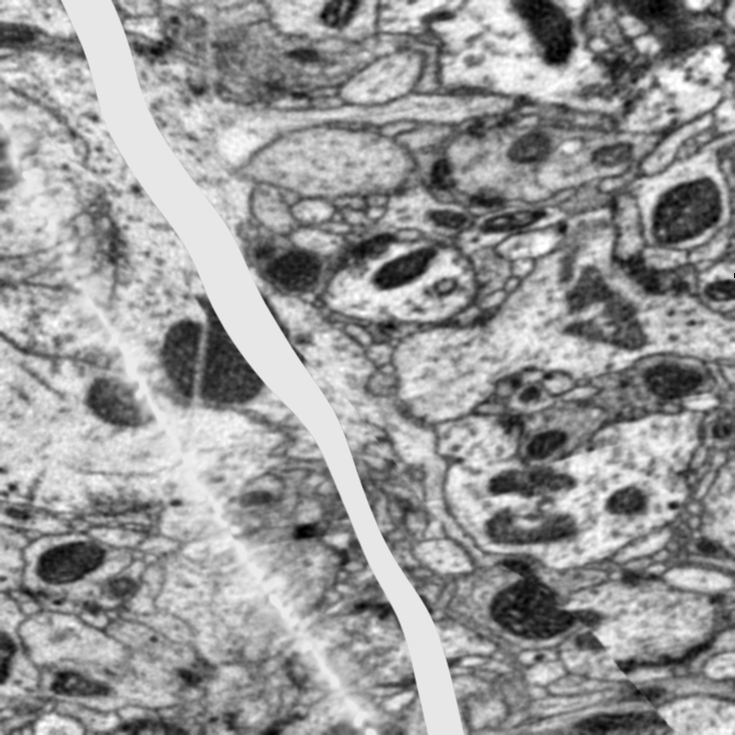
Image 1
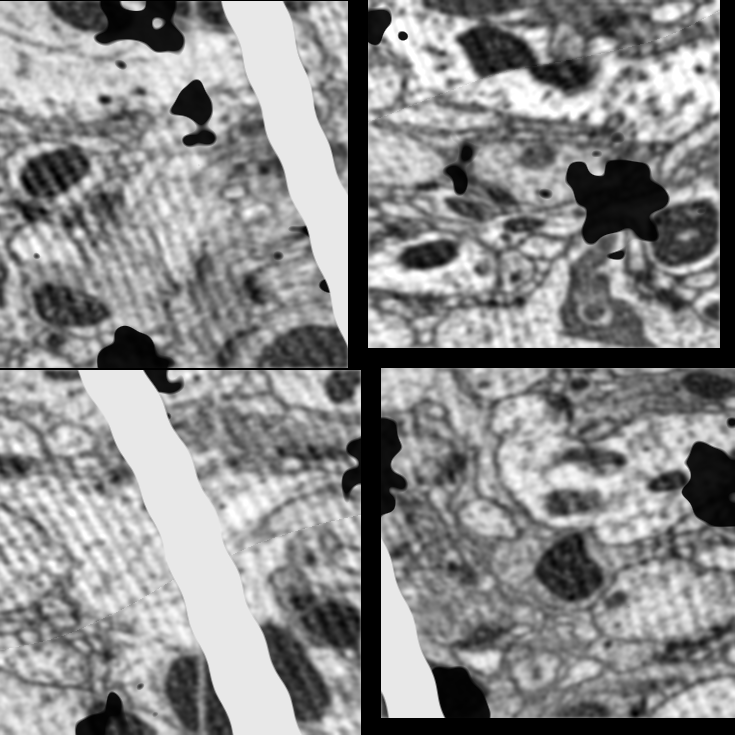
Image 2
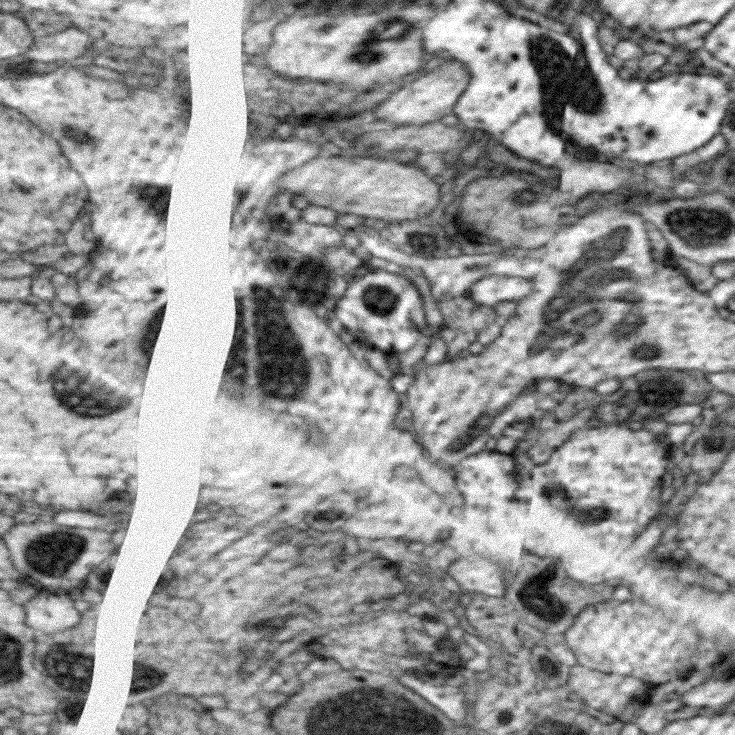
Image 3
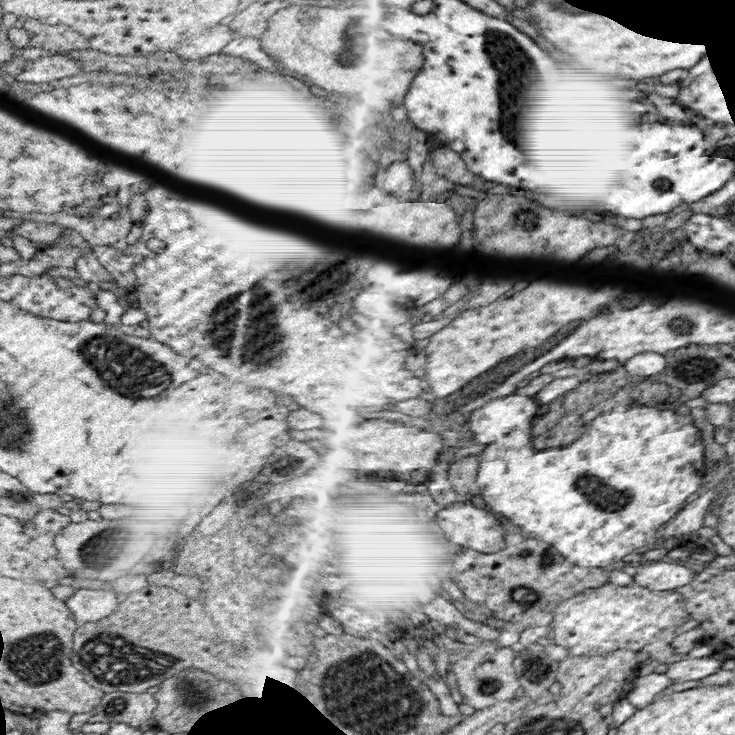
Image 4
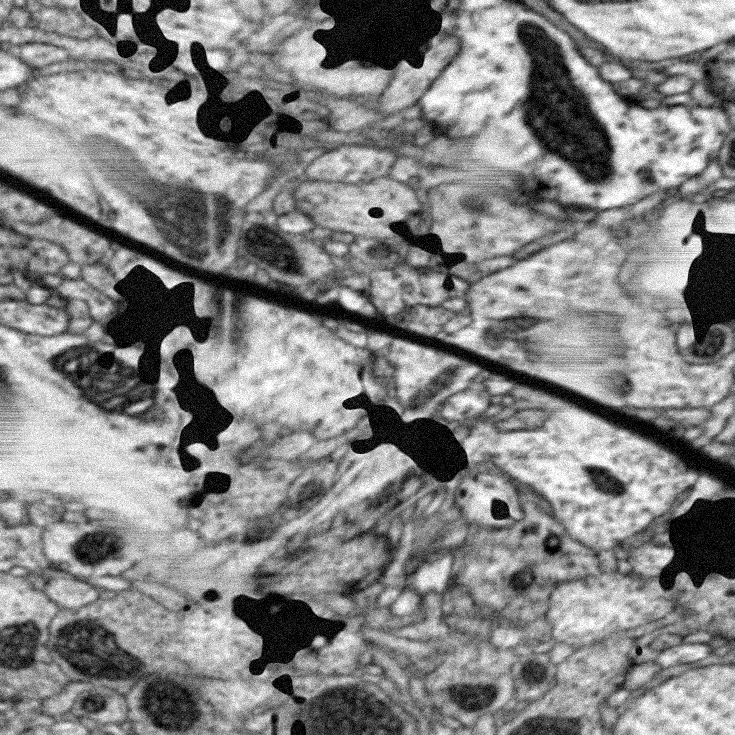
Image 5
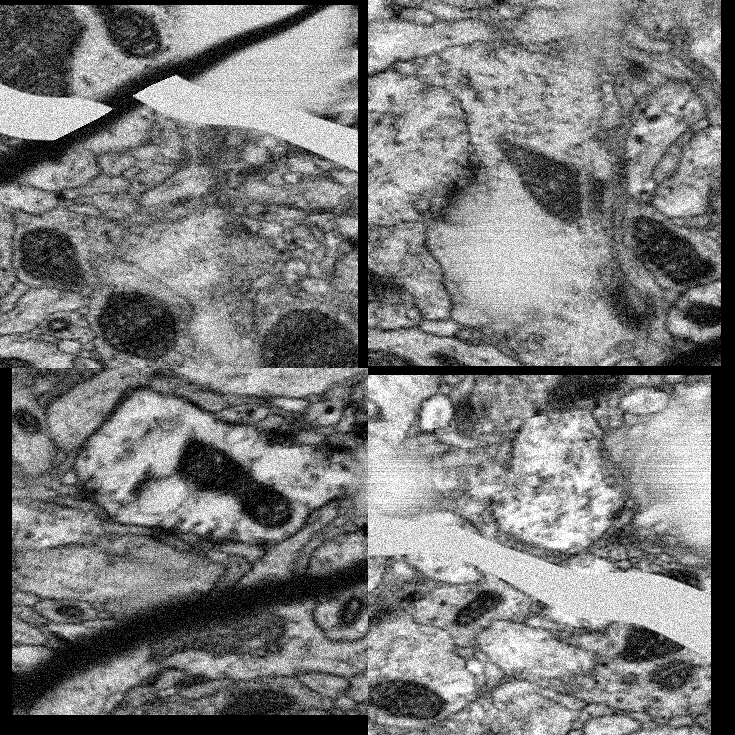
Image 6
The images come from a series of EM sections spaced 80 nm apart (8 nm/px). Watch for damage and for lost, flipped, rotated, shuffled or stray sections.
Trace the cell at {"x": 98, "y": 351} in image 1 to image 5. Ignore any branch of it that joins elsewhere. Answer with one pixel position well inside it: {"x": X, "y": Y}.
{"x": 40, "y": 320}

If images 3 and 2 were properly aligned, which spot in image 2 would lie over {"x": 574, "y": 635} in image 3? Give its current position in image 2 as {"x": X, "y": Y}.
{"x": 599, "y": 605}

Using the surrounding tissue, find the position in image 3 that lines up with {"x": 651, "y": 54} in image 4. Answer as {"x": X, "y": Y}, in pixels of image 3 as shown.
{"x": 676, "y": 8}

